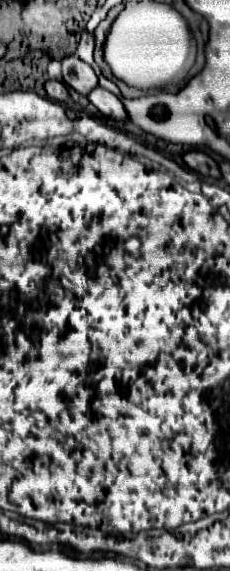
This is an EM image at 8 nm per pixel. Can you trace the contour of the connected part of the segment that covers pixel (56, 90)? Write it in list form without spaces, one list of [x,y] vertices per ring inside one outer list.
[[[48,79],[48,81],[44,83],[44,89],[46,89],[48,97],[54,99],[54,101],[68,101],[68,89],[66,89],[66,85],[64,85],[62,81]]]

